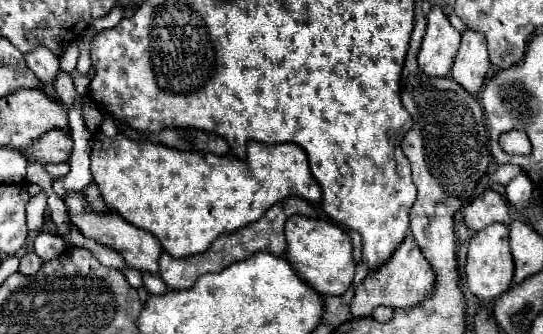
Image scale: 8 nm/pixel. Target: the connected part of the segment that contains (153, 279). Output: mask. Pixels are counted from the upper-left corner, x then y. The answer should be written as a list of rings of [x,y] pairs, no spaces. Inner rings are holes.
[[[143,274],[143,282],[145,282],[145,288],[147,288],[151,294],[155,294],[155,296],[161,296],[161,294],[165,294],[165,292],[167,292],[165,282],[163,282],[161,278],[157,278],[157,276]]]

